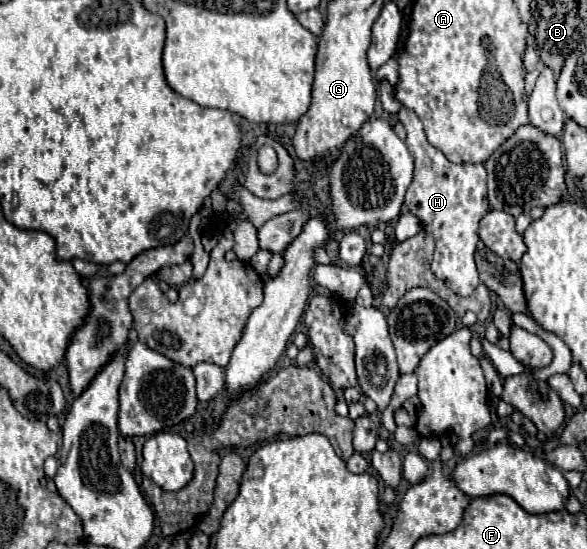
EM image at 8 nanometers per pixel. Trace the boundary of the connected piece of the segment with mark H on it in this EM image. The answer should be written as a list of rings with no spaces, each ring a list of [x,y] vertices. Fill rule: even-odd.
[[[399,111],[399,121],[405,125],[407,149],[415,159],[415,177],[407,189],[405,205],[407,209],[421,219],[421,225],[427,233],[435,237],[435,253],[431,271],[437,279],[447,281],[449,289],[461,297],[467,297],[479,285],[475,269],[475,247],[479,241],[477,225],[481,217],[489,211],[487,201],[487,171],[479,163],[451,163],[437,147],[433,147],[423,131],[419,117],[409,111]]]

